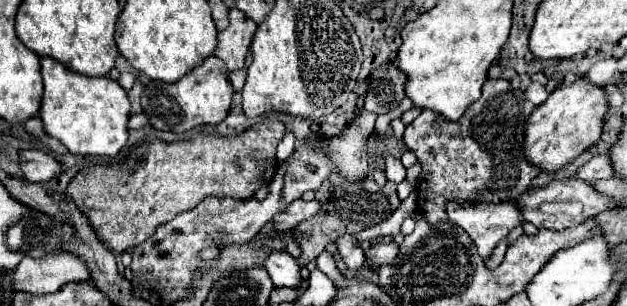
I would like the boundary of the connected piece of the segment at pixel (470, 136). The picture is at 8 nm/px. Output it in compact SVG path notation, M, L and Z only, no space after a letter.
M488 80L484 84L480 100L468 106L468 110L462 114L458 122L450 120L440 120L432 110L422 110L422 114L406 126L404 132L404 144L418 154L418 160L422 164L422 172L418 176L416 184L416 194L418 194L418 210L424 214L428 224L436 222L448 222L446 216L446 204L448 202L504 202L504 200L514 200L520 194L524 194L530 188L532 178L540 172L536 166L532 166L524 154L522 154L522 140L524 140L524 124L526 118L534 106L524 98L522 90L512 88L508 80Z

